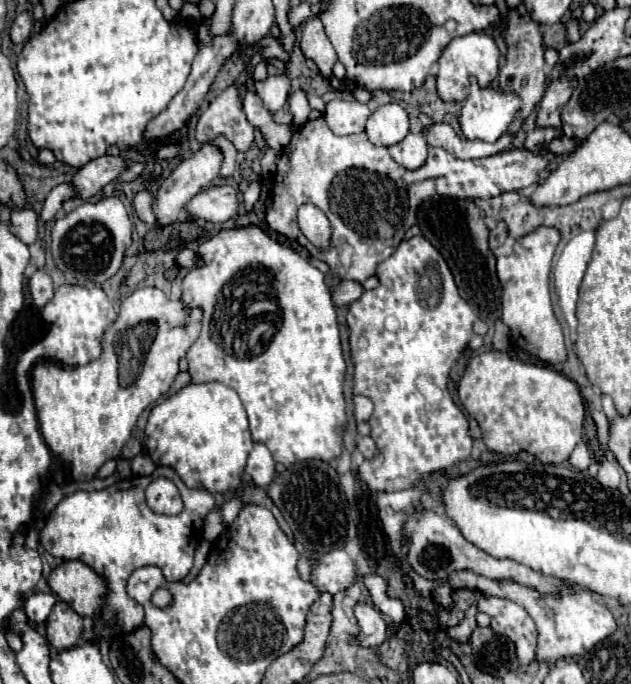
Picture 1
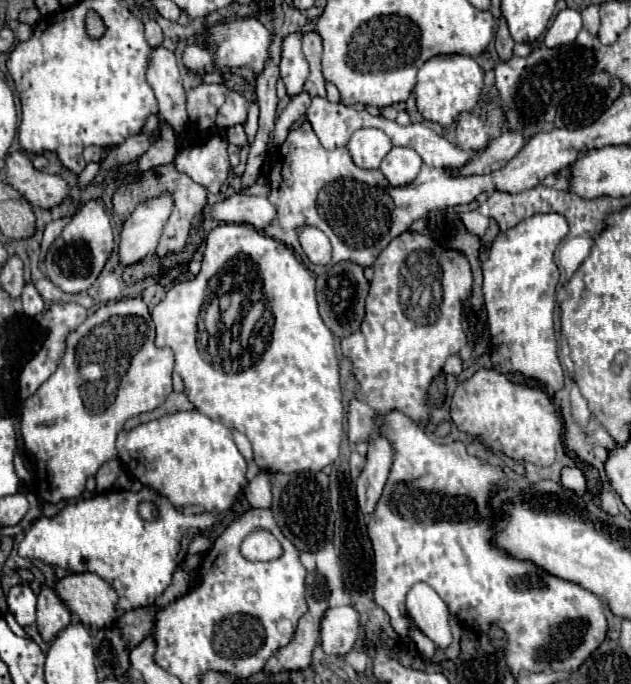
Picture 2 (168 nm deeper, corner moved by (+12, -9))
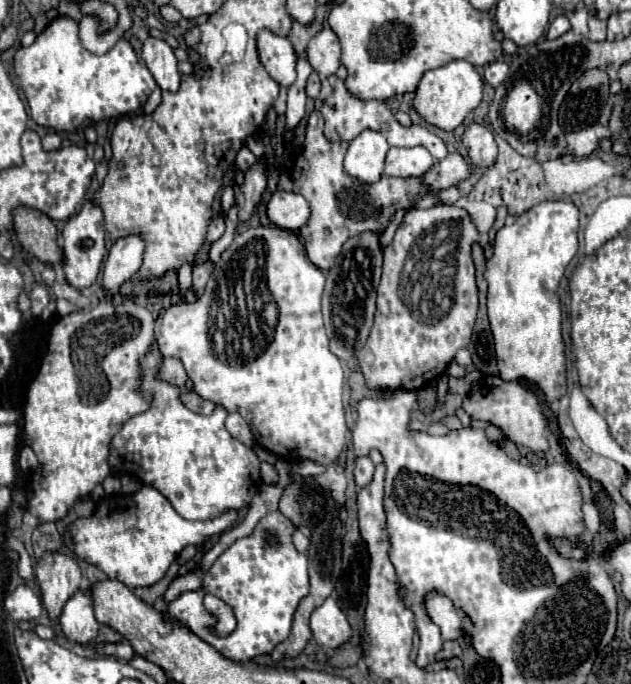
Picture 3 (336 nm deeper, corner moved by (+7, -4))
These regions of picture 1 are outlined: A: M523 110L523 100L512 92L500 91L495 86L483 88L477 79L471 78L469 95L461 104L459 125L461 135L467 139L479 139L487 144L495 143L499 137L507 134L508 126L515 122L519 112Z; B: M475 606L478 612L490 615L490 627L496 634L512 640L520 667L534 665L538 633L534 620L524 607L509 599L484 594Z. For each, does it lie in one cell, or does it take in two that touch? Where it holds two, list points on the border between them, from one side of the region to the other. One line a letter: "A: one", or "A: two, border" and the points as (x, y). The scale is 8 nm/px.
A: one
B: one

